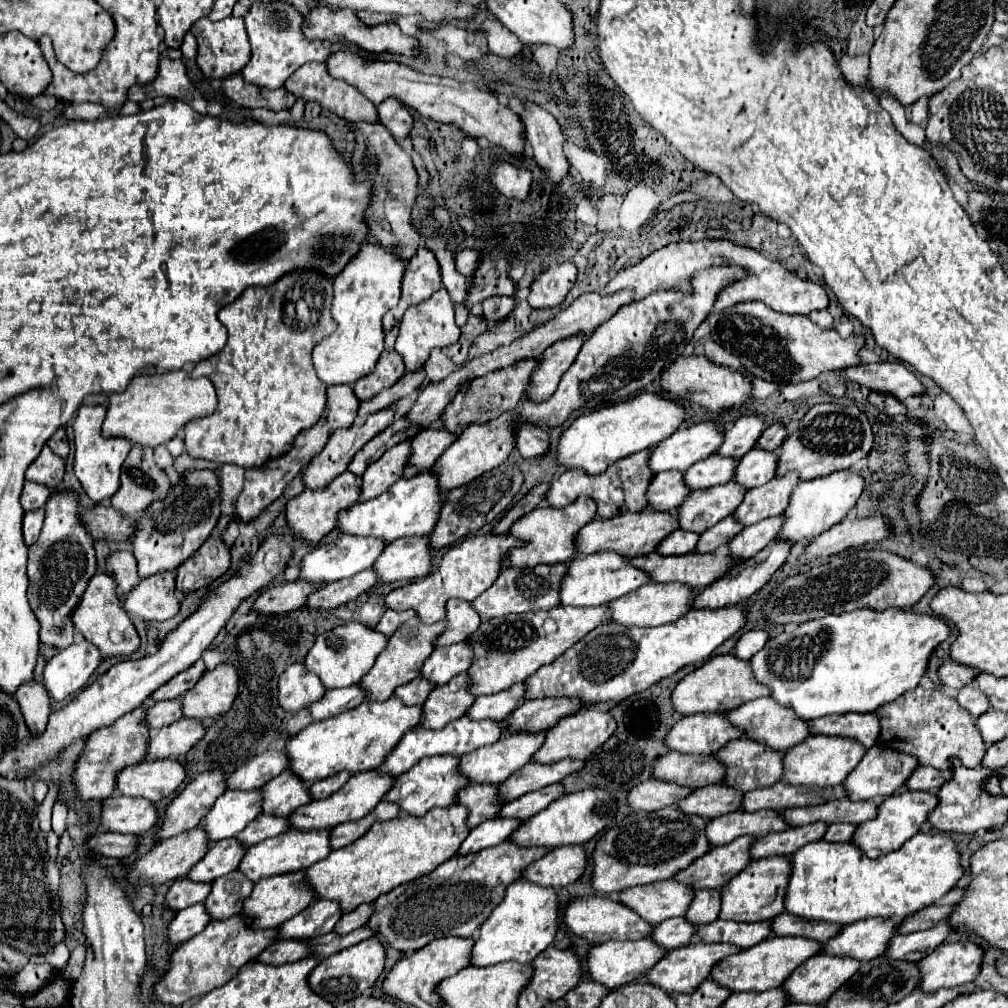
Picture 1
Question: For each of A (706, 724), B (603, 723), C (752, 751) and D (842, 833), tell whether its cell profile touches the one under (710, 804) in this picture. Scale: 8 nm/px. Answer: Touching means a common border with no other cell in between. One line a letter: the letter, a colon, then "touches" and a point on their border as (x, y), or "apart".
A: apart
B: apart
C: touches (734, 787)
D: apart

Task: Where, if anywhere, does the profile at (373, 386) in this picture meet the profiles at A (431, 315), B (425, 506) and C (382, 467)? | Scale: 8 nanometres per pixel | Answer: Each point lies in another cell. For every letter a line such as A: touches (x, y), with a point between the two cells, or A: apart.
A: touches (402, 360)
B: apart
C: apart

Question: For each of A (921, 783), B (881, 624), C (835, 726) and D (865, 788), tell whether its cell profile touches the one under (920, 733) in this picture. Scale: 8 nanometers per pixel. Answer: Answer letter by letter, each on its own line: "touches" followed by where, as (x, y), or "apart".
A: touches (934, 768)
B: touches (897, 697)
C: touches (880, 726)
D: touches (900, 751)

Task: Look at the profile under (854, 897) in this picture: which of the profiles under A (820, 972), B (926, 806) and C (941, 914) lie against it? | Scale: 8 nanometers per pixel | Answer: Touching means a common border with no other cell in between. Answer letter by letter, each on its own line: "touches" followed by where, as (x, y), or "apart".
A: apart
B: touches (882, 854)
C: touches (916, 911)

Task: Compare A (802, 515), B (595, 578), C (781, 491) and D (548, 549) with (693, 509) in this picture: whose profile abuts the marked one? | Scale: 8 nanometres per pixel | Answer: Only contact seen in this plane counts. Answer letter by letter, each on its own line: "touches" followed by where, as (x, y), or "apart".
A: apart
B: apart
C: touches (740, 502)
D: apart

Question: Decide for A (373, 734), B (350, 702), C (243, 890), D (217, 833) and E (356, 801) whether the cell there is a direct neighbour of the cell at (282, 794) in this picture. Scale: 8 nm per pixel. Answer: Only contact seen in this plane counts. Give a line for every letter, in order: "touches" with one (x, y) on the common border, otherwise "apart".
A: touches (298, 776)
B: apart
C: apart
D: touches (262, 799)
E: touches (299, 806)

